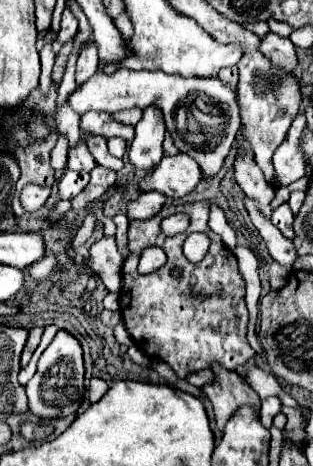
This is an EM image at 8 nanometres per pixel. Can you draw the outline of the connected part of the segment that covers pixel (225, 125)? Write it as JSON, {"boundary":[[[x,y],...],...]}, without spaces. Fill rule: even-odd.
{"boundary":[[[120,67],[114,75],[104,75],[96,73],[90,77],[86,83],[78,85],[70,95],[68,95],[68,105],[84,115],[86,111],[108,111],[116,113],[122,109],[132,109],[132,107],[148,107],[156,105],[162,115],[166,125],[170,125],[170,135],[174,139],[174,145],[182,151],[188,153],[204,171],[204,177],[214,175],[220,171],[226,155],[232,149],[236,129],[240,125],[240,115],[238,115],[238,99],[234,91],[226,85],[220,83],[220,79],[196,79],[196,77],[180,77],[180,75],[168,75],[164,71],[132,71],[126,67]],[[180,115],[188,117],[188,125],[192,121],[194,131],[198,129],[198,135],[188,135],[184,133],[184,119],[178,121]]]}

